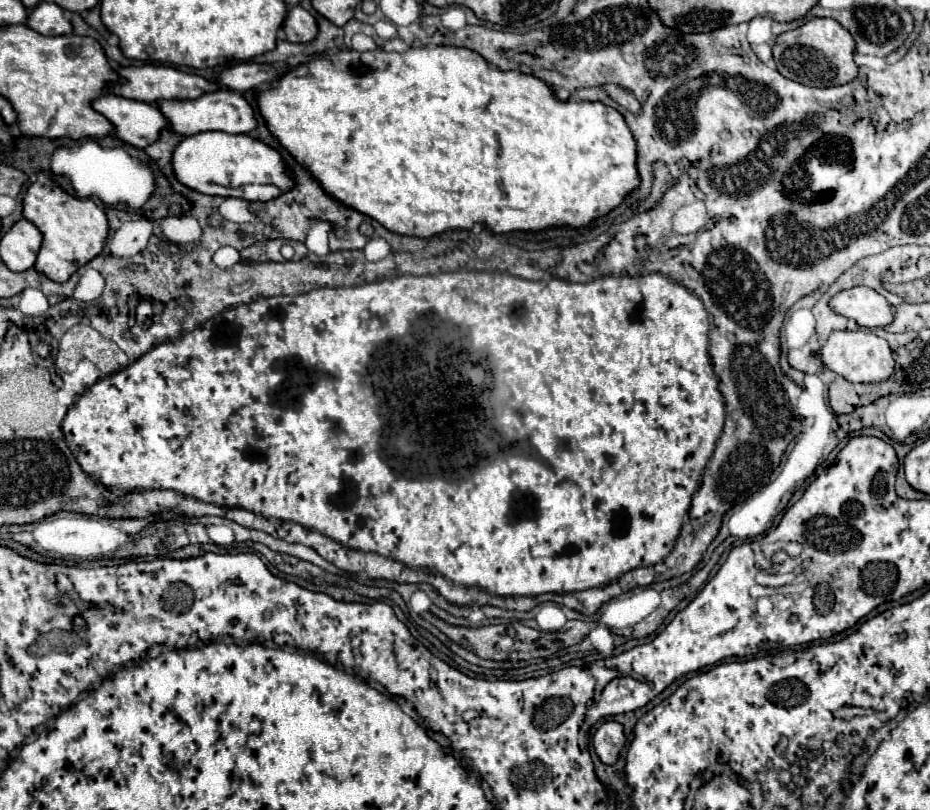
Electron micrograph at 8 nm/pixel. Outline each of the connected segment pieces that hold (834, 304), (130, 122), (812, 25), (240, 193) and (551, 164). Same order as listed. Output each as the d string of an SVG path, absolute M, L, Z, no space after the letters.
M853 287L839 291L829 299L833 313L857 321L859 327L885 327L893 321L893 307L883 295L869 287Z
M105 95L93 101L93 109L105 115L115 125L115 135L125 143L145 149L155 143L167 127L167 119L153 103Z
M815 17L801 27L779 35L773 45L773 59L777 63L777 71L791 81L805 83L809 87L837 87L851 83L859 73L853 55L853 35L849 35L849 31L845 31L845 27L841 27L841 23L837 23L835 19Z
M205 131L185 137L173 153L177 179L205 195L239 197L247 201L269 201L295 187L295 179L283 155L251 135L231 135L223 131Z
M411 47L405 53L387 53L383 49L359 53L355 49L343 49L335 55L321 55L291 69L277 83L263 89L257 103L269 131L303 167L307 167L319 179L321 187L329 195L401 235L429 239L447 229L471 229L475 223L489 227L493 233L535 233L551 227L581 229L619 207L641 183L637 171L637 143L629 131L629 125L625 123L625 117L617 109L607 107L601 101L561 101L555 97L549 83L521 71L493 69L479 53L463 47Z

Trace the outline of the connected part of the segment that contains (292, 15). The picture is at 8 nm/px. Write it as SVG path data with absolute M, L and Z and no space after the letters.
M295 5L289 7L287 19L283 23L283 33L291 43L309 43L317 37L319 27L309 11L305 11L301 5Z

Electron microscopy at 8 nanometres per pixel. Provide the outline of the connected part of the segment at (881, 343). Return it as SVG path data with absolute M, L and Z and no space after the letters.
M833 331L819 351L821 361L827 369L845 377L851 383L879 383L891 377L893 373L893 353L885 339L865 333L865 331Z

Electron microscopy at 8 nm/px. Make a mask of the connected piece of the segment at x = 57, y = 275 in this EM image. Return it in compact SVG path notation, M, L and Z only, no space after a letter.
M39 171L37 181L27 189L23 199L23 215L43 233L43 245L37 255L35 269L59 283L67 281L79 267L95 259L103 251L109 235L105 211L91 199L69 195L45 171Z

